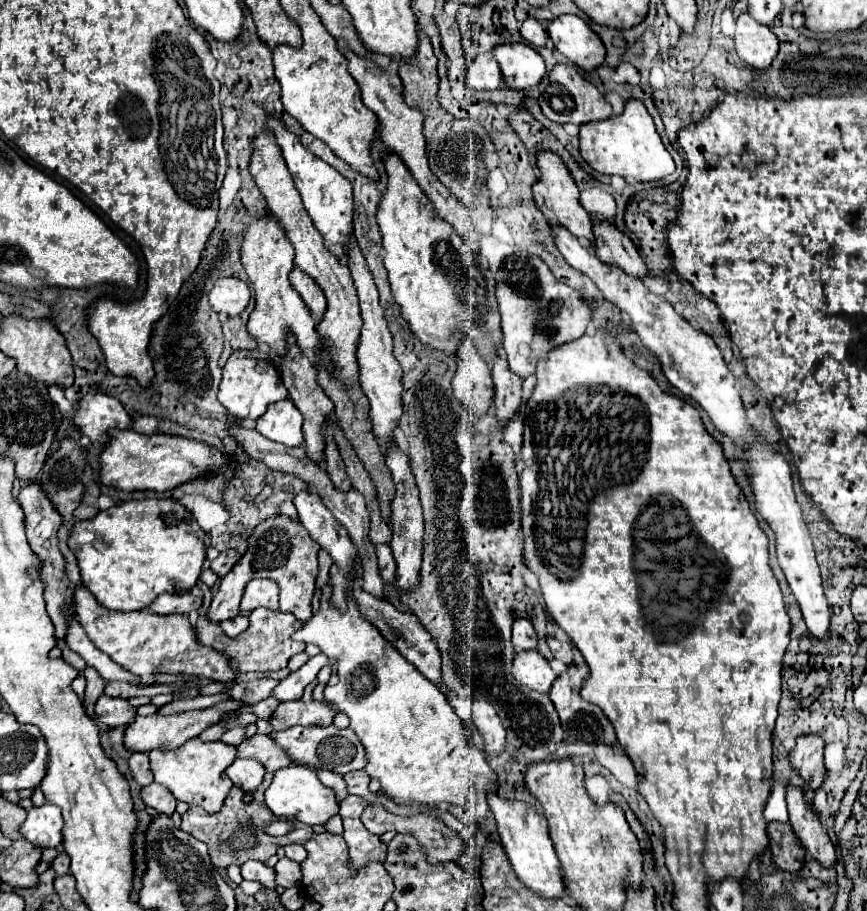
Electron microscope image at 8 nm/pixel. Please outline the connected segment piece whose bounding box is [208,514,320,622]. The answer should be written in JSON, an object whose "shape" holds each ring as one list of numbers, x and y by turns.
{"shape":[[278,514,276,518,266,518,248,536,248,548,240,558,240,562,236,562,236,566,222,578,220,588,214,594,212,606,208,608,210,620,222,622,222,620,236,618,240,614,238,604,240,604,244,586,252,578,274,580,280,588,280,610,292,612,302,622,310,620,312,596,314,596,316,576,318,576,318,550,320,550,320,544,310,538,308,530,304,530,300,522,292,520,286,514]]}

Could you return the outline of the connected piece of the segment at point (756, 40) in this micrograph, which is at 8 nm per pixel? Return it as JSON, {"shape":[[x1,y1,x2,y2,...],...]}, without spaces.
{"shape":[[740,14,736,18,734,42,738,56,758,70,768,68,778,54,776,34,768,26,758,24,750,14]]}

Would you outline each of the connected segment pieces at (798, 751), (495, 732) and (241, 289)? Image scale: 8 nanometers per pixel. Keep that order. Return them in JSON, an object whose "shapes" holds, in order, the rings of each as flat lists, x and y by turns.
{"shapes":[[[816,734,798,736,796,746,790,752,792,770,802,776,806,782,806,798,812,798,812,790,822,786,826,780,826,766,824,766,824,740]],[[472,700,472,720,476,724,476,728,482,734,486,752,490,754,500,754,504,750,504,728,500,724,500,718,496,714,496,710,490,706,490,702,486,700]],[[220,278,216,280,208,298,216,312,238,316,250,302,250,290,240,278]]]}

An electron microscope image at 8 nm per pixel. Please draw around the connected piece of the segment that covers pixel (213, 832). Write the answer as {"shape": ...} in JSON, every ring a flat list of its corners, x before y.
{"shape":[[264,778,264,782,260,784,260,788,256,788,256,792,252,794,252,800,248,804,242,800,242,790,238,786,234,786,220,812,204,814,204,810,200,810,200,806,192,806,182,816,182,830,186,834,202,840,208,846,210,860,216,868,226,868,228,864,242,866,246,860,266,860,266,858,274,856,280,846,306,844,306,840,312,838,312,828,308,828,308,832,304,832,306,824,300,824,300,822,296,822,294,830,288,832,288,836,280,836,280,838,268,838,264,834,264,824,246,824,252,818,252,814,248,810,256,804,264,804,264,790,268,788,268,784,270,784,268,778]]}

